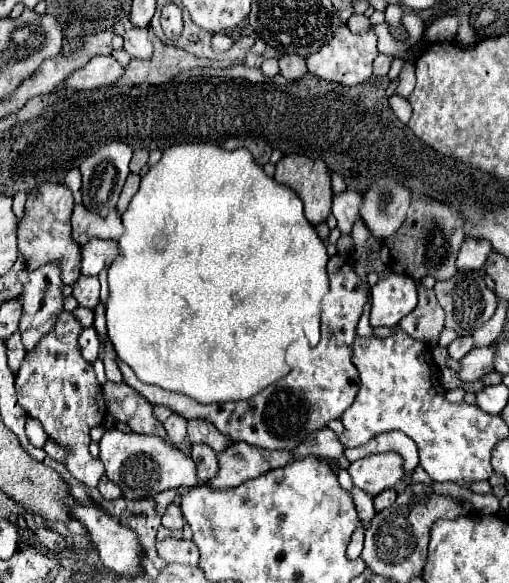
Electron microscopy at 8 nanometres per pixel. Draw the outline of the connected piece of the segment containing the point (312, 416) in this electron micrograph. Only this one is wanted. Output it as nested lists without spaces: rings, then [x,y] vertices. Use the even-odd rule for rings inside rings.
[[[334,254],[328,260],[328,280],[330,290],[324,298],[322,306],[322,338],[316,346],[310,346],[308,340],[296,340],[288,352],[286,362],[292,368],[288,376],[280,378],[280,382],[268,386],[256,398],[248,398],[248,402],[218,402],[218,404],[200,404],[192,402],[184,394],[172,394],[168,390],[160,390],[160,386],[148,386],[140,382],[134,370],[120,362],[116,356],[118,368],[124,374],[124,382],[140,392],[150,404],[162,404],[172,408],[172,412],[190,418],[210,420],[222,434],[226,434],[232,442],[248,442],[252,446],[278,450],[288,448],[294,450],[302,444],[306,436],[314,430],[326,428],[326,424],[334,418],[340,418],[342,412],[354,402],[360,390],[360,376],[356,374],[356,366],[352,366],[352,344],[356,338],[356,326],[362,316],[364,304],[368,302],[368,288],[358,278],[354,264],[350,258]]]

